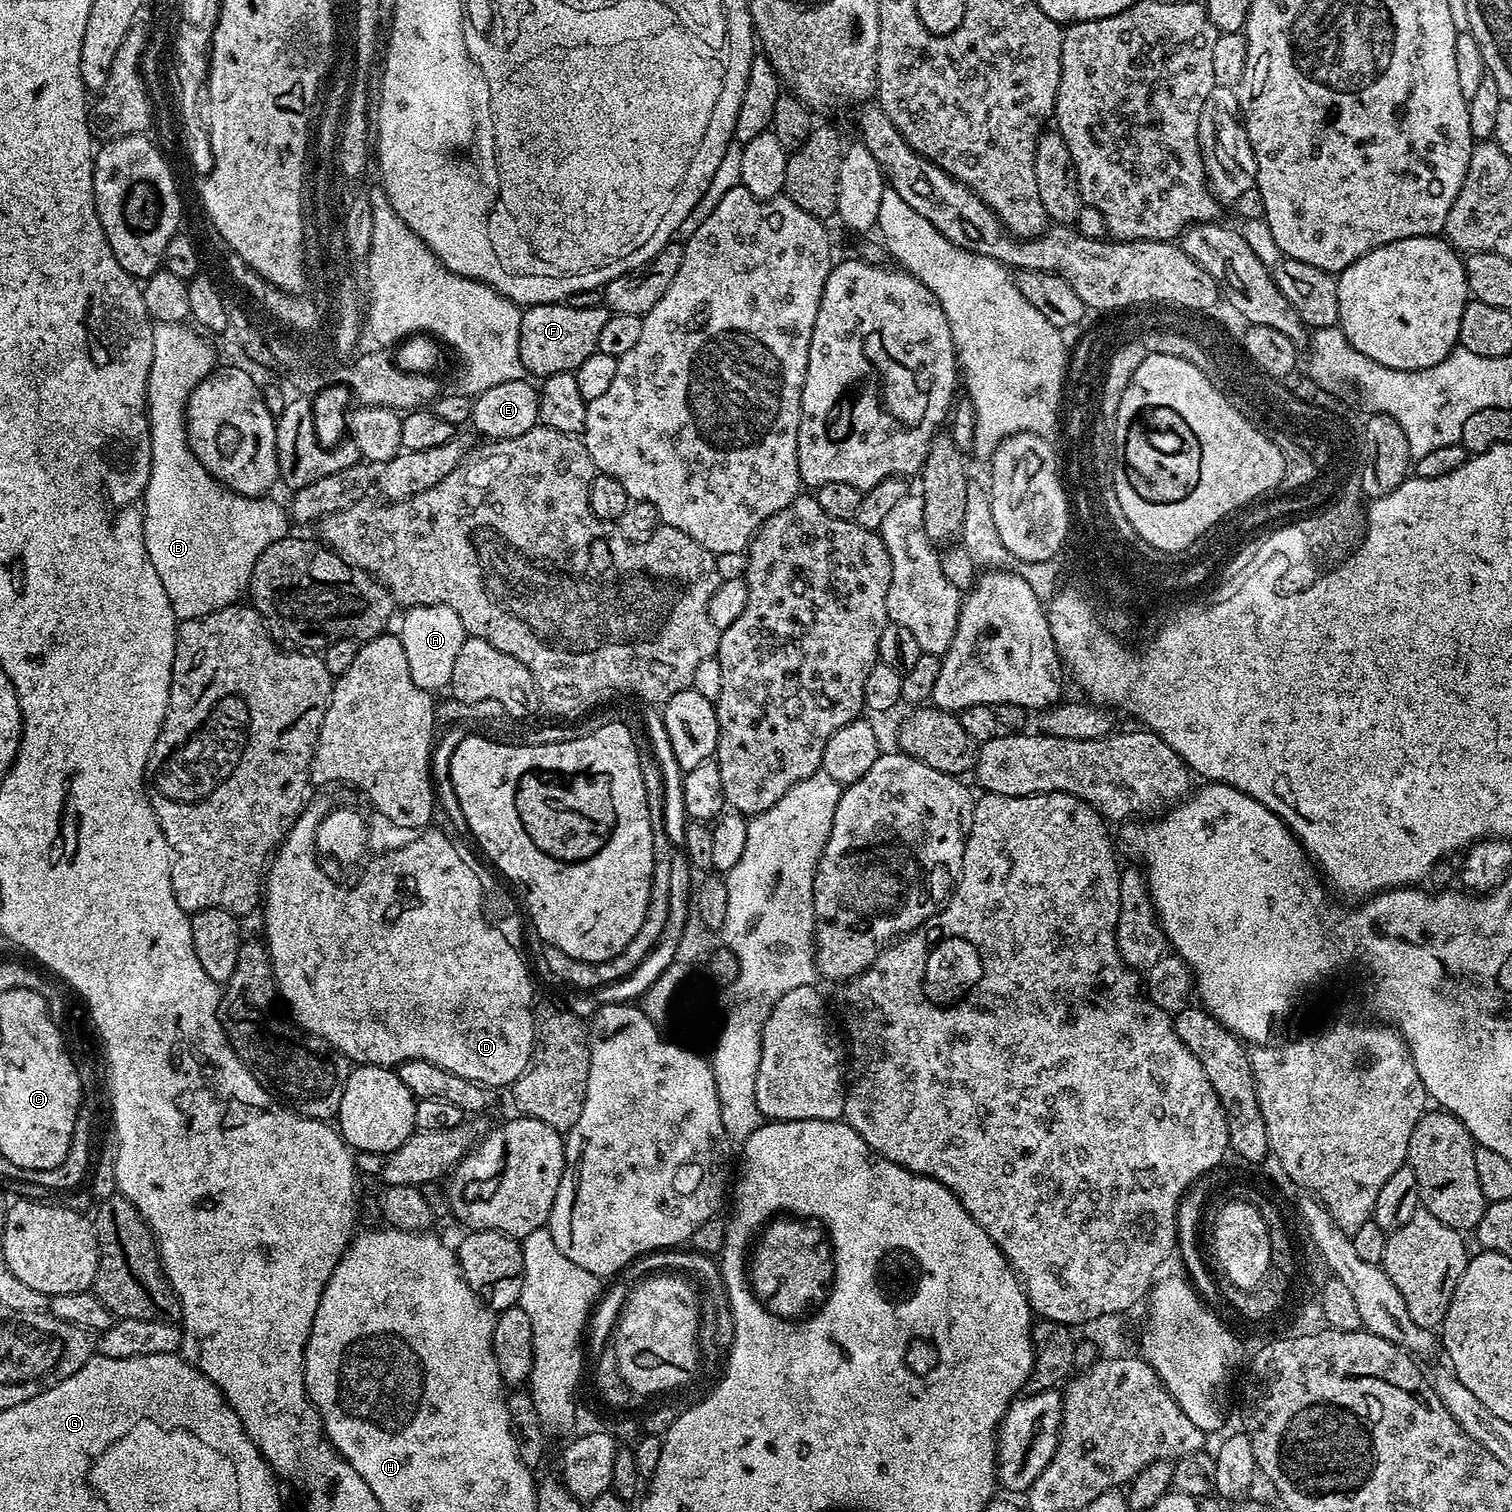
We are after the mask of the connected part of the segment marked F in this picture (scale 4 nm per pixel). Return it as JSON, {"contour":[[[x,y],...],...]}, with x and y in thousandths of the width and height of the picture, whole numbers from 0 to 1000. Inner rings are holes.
{"contour":[[[375,200],[354,201],[347,203],[344,208],[343,231],[347,247],[359,250],[370,246],[380,246],[396,229],[396,221],[403,210],[401,204],[378,204]]]}

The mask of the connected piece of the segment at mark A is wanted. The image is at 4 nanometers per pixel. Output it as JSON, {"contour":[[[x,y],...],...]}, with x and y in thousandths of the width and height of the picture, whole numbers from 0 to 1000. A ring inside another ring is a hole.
{"contour":[[[278,399],[267,406],[267,411],[265,413],[263,420],[266,430],[269,430],[269,438],[271,440],[274,454],[286,459],[290,458],[290,455],[296,456],[299,452],[303,430],[306,430],[308,423],[306,409],[303,409],[303,406],[294,399]]]}

